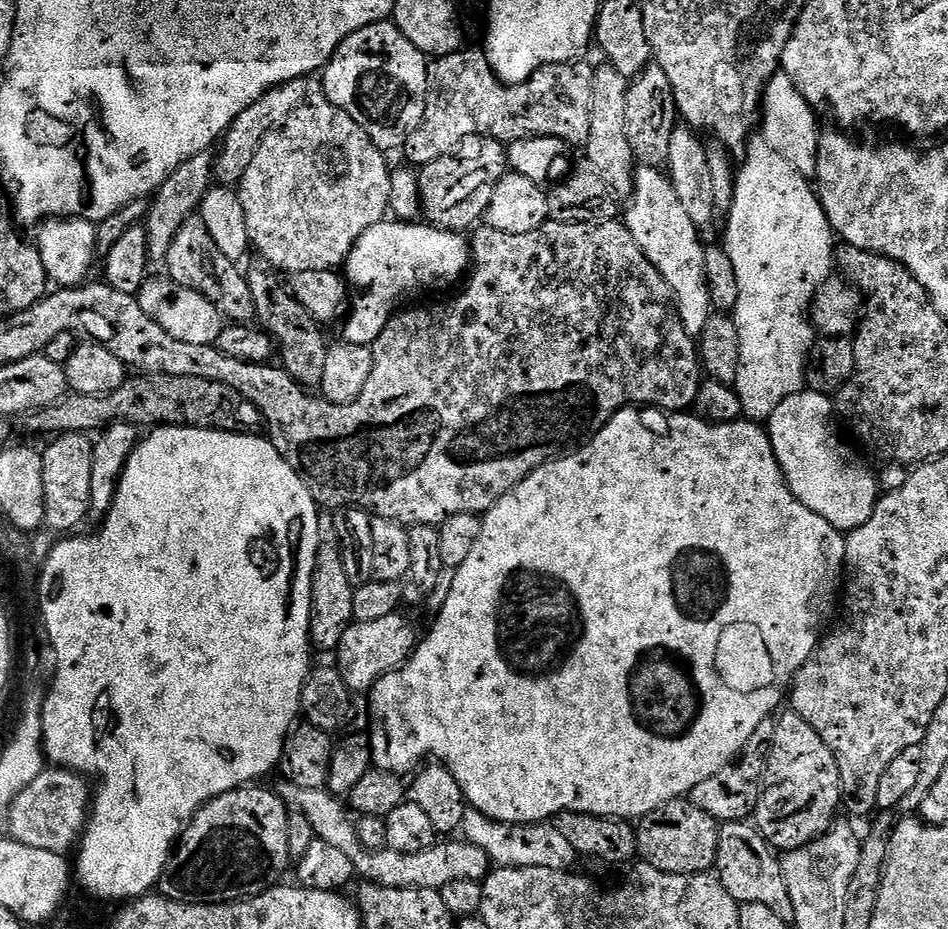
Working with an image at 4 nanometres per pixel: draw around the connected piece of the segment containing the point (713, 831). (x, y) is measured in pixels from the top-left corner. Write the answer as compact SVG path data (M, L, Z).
M681 798L663 804L635 825L636 850L649 868L675 876L703 876L716 867L720 828L710 814L702 814L691 799Z

